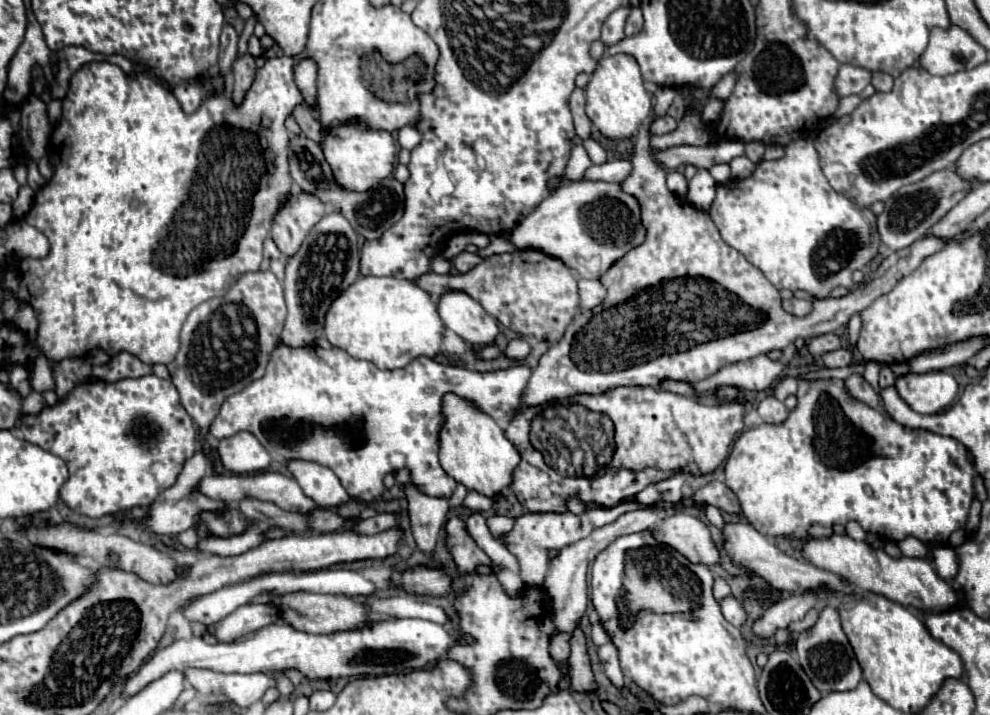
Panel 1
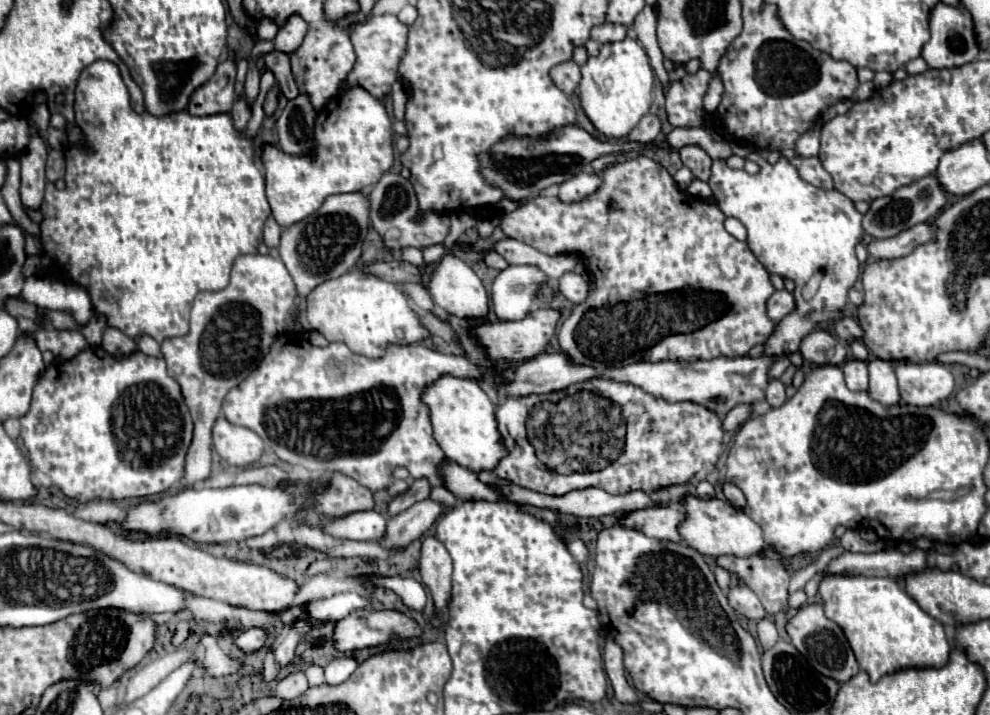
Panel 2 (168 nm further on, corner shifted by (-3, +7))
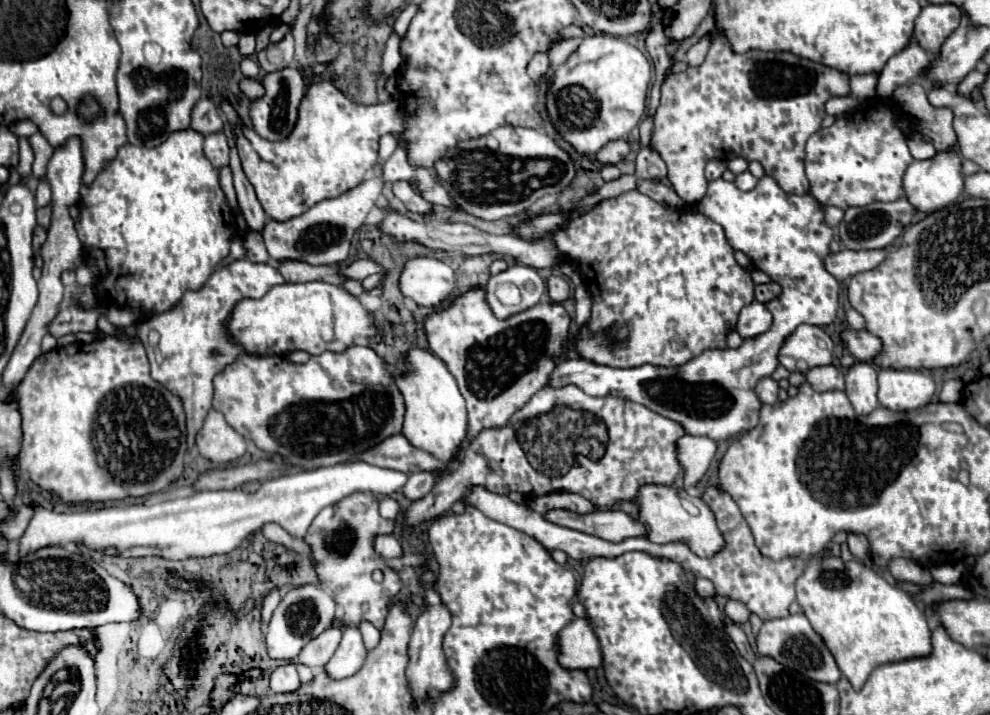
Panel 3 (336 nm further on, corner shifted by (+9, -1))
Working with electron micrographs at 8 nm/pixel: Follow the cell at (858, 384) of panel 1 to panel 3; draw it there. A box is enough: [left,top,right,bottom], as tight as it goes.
[806,367,844,391]

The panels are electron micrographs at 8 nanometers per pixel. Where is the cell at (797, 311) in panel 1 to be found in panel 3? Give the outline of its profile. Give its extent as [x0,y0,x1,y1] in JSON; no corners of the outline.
[736,301,772,339]

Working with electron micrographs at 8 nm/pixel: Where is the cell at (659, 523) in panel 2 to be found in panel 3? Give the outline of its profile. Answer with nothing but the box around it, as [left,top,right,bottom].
[544,509,646,543]

